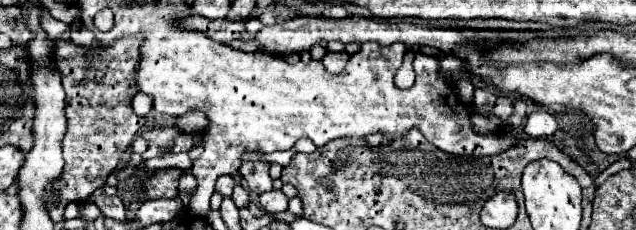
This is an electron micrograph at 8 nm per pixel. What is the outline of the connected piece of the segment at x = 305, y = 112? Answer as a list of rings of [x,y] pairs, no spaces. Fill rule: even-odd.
[[[156,17],[144,19],[144,45],[140,45],[140,61],[136,63],[136,83],[140,91],[150,95],[152,109],[166,113],[166,115],[184,115],[188,109],[202,109],[206,111],[210,125],[204,133],[204,153],[194,161],[192,173],[198,179],[198,191],[190,201],[190,209],[194,213],[208,213],[210,211],[210,197],[214,183],[224,173],[234,173],[240,167],[240,157],[244,151],[288,151],[294,143],[302,137],[312,139],[316,145],[326,145],[332,139],[340,137],[354,137],[362,139],[370,133],[382,133],[388,139],[404,137],[412,127],[418,127],[432,145],[440,151],[450,155],[496,155],[512,145],[520,143],[522,139],[504,133],[474,133],[472,127],[472,107],[460,103],[455,88],[446,77],[440,77],[440,59],[434,55],[416,53],[412,65],[416,71],[416,83],[410,89],[398,89],[394,83],[396,71],[402,65],[406,53],[404,43],[392,45],[378,45],[378,43],[362,43],[360,51],[350,55],[346,67],[340,73],[330,73],[322,65],[322,61],[310,63],[294,63],[290,65],[284,57],[270,55],[264,51],[242,51],[230,45],[216,43],[208,39],[204,33],[196,33],[192,29],[180,29],[172,17]]]

